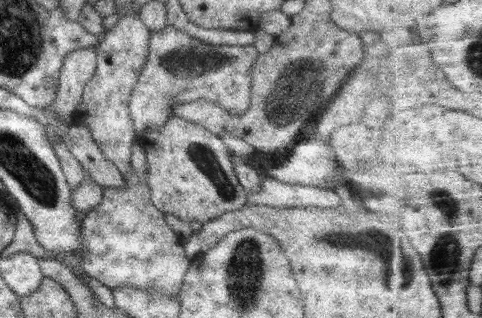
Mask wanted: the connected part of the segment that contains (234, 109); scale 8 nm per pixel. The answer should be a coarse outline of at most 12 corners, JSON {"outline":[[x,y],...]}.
{"outline":[[153,30],[129,104],[134,132],[175,106],[250,108],[253,45]]}

